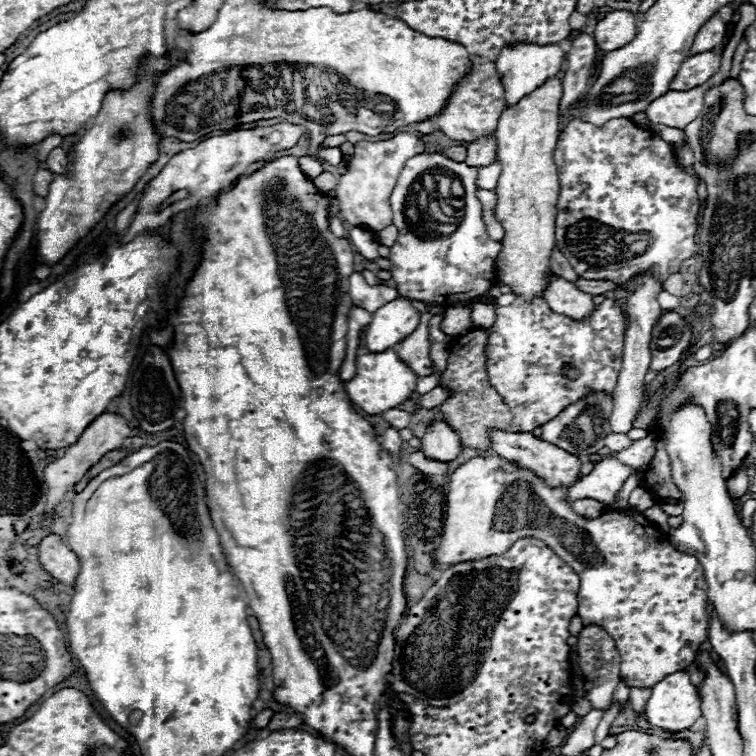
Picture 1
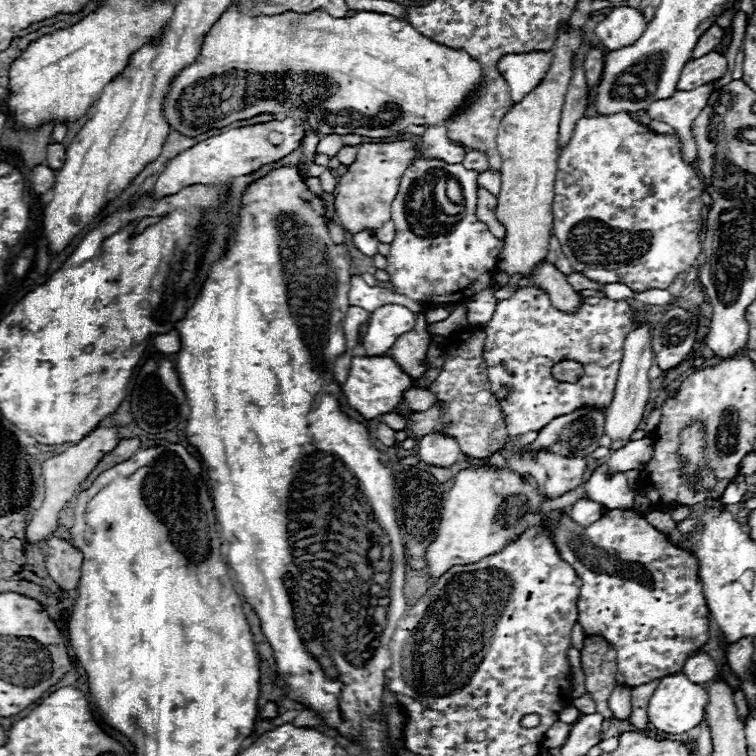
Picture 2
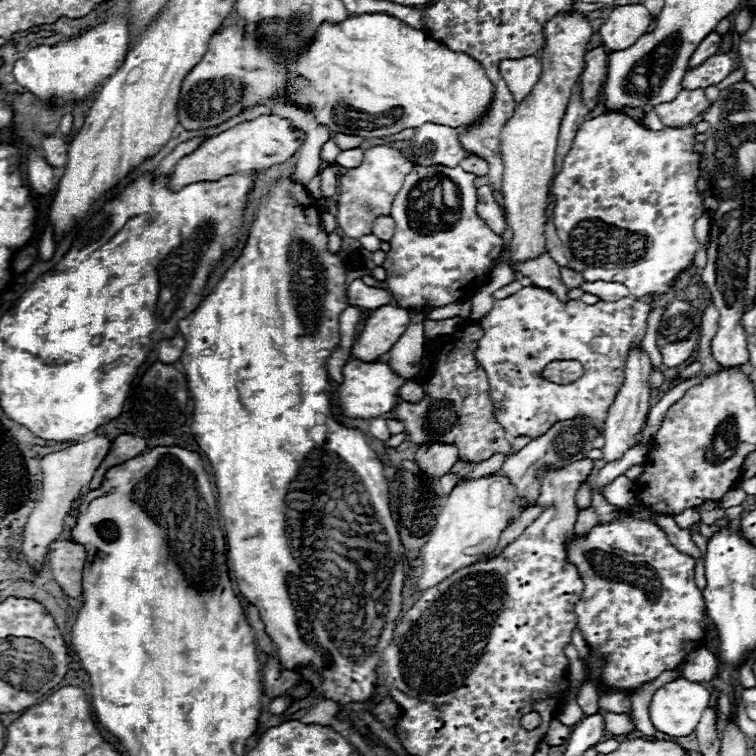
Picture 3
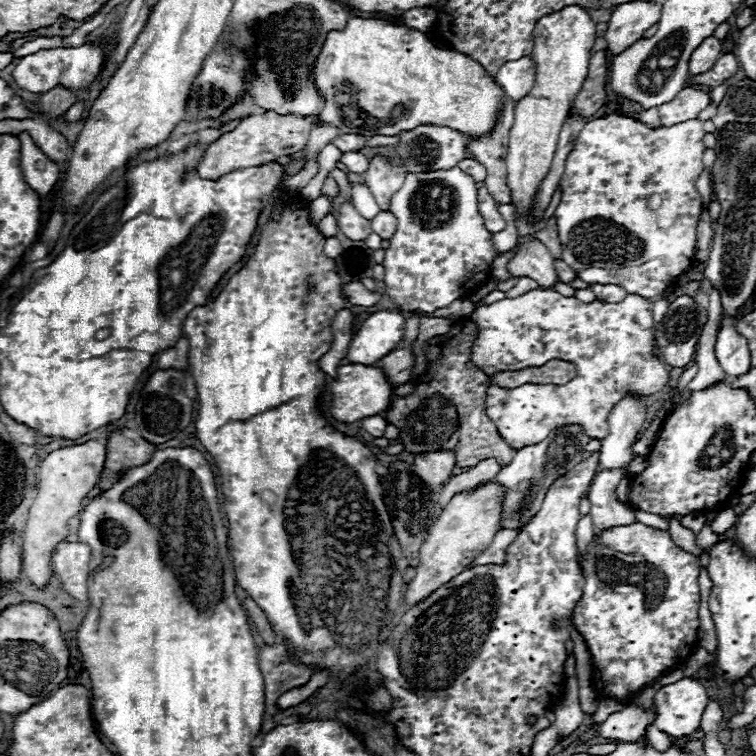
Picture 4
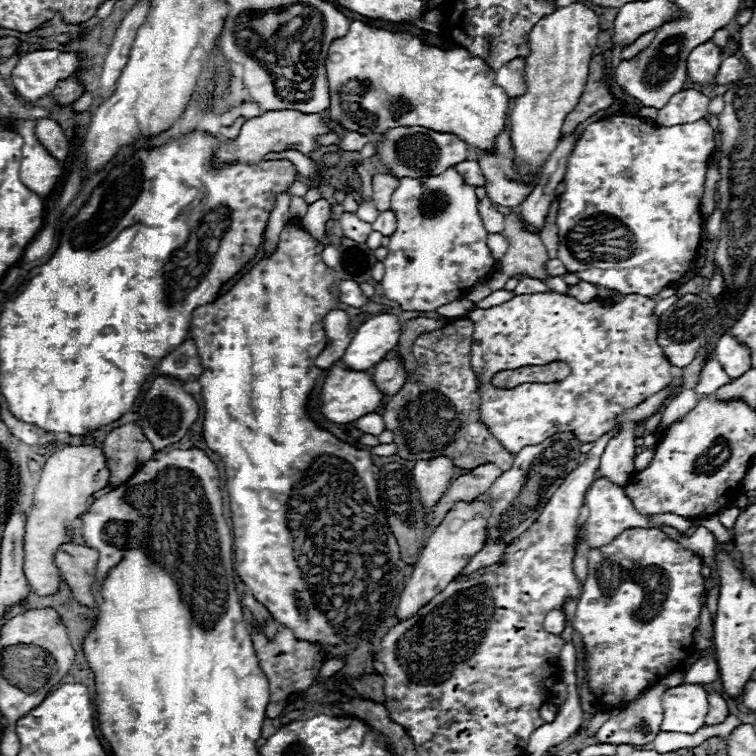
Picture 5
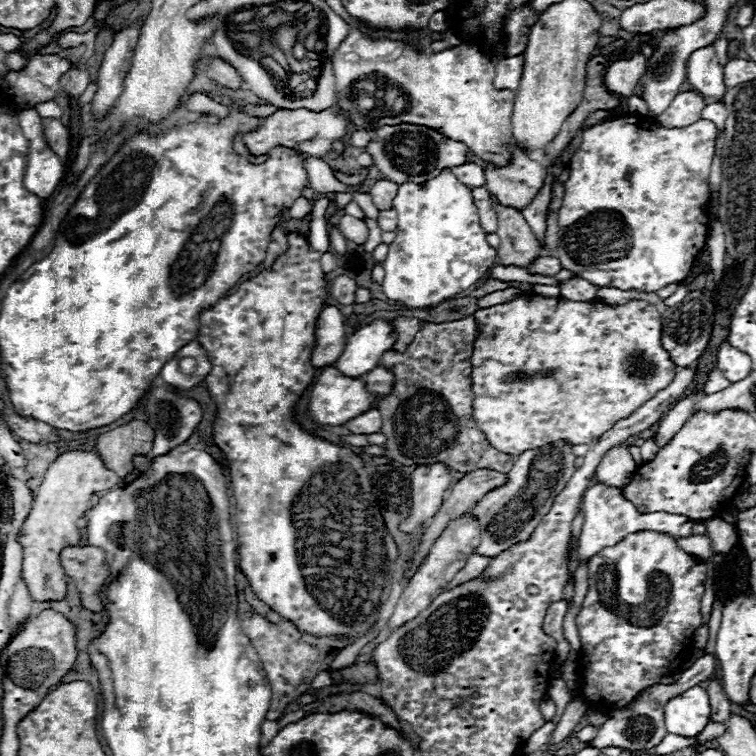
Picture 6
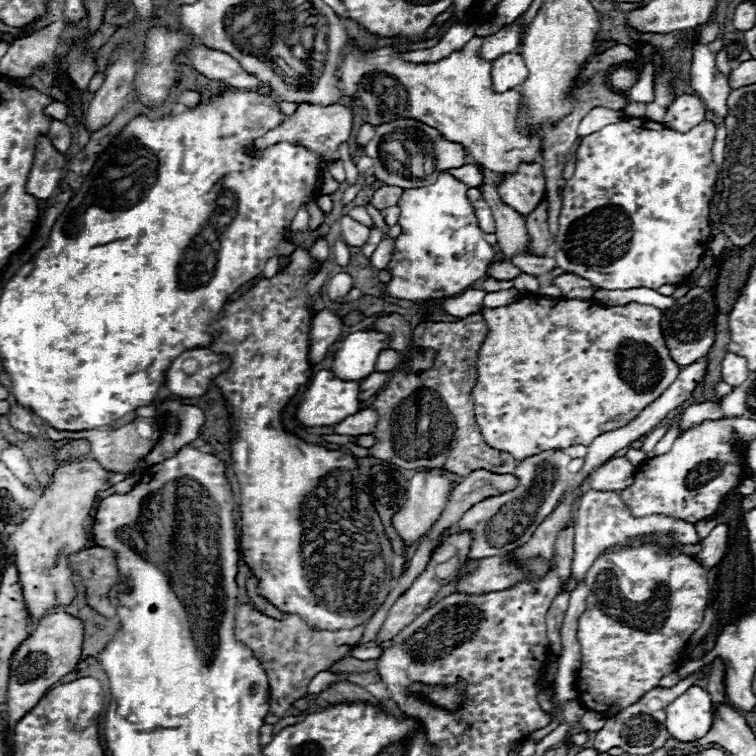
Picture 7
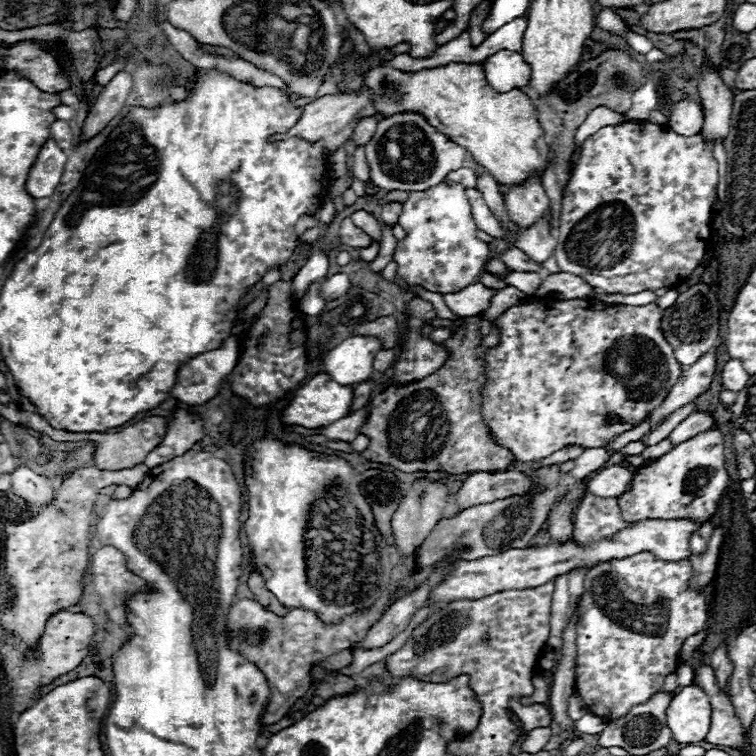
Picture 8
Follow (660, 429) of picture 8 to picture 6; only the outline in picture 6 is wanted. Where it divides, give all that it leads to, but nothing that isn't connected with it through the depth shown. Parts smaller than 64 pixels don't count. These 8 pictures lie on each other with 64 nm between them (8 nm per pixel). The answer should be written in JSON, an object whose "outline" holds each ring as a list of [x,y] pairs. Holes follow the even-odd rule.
{"outline":[[[652,436],[652,438],[648,438],[648,440],[646,440],[646,442],[640,446],[640,452],[642,452],[642,464],[650,462],[650,460],[656,456],[658,446],[654,444],[654,436]]]}

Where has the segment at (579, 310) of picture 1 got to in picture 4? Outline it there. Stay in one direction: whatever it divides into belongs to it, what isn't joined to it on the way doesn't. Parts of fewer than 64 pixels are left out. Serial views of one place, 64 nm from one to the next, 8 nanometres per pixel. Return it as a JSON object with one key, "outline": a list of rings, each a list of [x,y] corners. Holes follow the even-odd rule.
{"outline":[[[538,240],[524,242],[520,252],[508,262],[508,270],[512,272],[512,276],[532,278],[542,288],[552,288],[558,282],[554,258],[546,250],[546,246]]]}

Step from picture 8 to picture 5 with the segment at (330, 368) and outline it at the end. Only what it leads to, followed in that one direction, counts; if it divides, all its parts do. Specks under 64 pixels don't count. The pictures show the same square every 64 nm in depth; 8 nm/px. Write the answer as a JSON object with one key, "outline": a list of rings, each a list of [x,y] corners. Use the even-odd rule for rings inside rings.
{"outline":[[[376,314],[366,320],[346,348],[342,362],[352,370],[370,370],[398,344],[402,324],[394,314]]]}

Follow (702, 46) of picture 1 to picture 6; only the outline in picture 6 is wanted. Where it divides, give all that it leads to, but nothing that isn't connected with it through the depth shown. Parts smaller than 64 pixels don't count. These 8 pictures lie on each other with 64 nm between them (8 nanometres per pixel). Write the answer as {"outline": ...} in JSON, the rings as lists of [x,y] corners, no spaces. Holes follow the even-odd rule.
{"outline":[[[714,46],[698,48],[688,58],[688,82],[712,102],[720,102],[724,96],[724,80],[722,66],[718,64]]]}

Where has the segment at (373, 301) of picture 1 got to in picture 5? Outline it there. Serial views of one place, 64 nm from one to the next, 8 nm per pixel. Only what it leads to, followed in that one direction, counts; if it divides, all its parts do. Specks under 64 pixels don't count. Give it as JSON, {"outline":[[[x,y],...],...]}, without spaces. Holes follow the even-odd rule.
{"outline":[[[342,280],[342,282],[338,282],[338,298],[344,304],[350,304],[354,308],[360,308],[360,306],[364,306],[364,304],[370,302],[370,298],[366,298],[364,292],[360,290],[360,284],[354,282],[354,280]]]}

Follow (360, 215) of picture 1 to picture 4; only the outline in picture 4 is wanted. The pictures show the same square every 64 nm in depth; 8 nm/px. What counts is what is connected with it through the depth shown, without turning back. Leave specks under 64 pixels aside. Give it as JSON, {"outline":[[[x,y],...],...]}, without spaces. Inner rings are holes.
{"outline":[[[376,154],[370,164],[368,170],[362,174],[356,172],[348,172],[348,184],[356,186],[356,184],[366,184],[368,190],[372,192],[376,204],[380,210],[390,210],[390,202],[392,196],[402,188],[402,182],[406,178],[406,168],[398,166],[394,160]],[[344,202],[338,210],[338,228],[340,232],[350,238],[350,240],[364,240],[372,234],[372,228],[370,228],[370,220],[362,218],[360,212],[354,208],[352,202]]]}

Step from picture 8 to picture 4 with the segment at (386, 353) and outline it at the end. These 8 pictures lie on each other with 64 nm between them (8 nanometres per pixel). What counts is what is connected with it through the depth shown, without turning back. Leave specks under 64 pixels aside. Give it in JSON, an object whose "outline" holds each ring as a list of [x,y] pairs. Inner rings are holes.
{"outline":[[[472,321],[457,324],[445,335],[436,336],[421,346],[429,360],[438,358],[438,368],[428,374],[428,380],[416,382],[416,392],[408,398],[394,398],[386,420],[400,428],[402,444],[408,452],[432,452],[432,450],[454,450],[458,466],[474,466],[486,458],[496,458],[502,466],[508,464],[516,450],[498,434],[494,422],[486,416],[486,390],[488,376],[476,368],[470,360],[472,342],[478,338],[478,328]],[[442,396],[446,400],[430,400]]]}

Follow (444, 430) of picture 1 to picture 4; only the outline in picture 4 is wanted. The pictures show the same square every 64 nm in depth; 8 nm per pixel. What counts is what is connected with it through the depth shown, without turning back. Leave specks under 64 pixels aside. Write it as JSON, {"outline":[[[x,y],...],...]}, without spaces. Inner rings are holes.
{"outline":[[[436,450],[428,454],[418,454],[414,458],[414,472],[432,490],[436,486],[442,486],[452,476],[454,464],[456,464],[456,454],[452,450]]]}

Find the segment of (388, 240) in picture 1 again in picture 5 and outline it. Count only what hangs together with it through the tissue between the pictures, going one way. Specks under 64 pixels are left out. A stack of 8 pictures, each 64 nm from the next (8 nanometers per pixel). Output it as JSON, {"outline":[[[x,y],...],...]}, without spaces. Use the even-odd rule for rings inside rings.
{"outline":[[[390,210],[380,212],[378,218],[374,220],[372,228],[374,228],[376,232],[380,232],[382,236],[392,236],[394,230],[396,230],[396,216],[394,216],[394,212],[390,212]]]}

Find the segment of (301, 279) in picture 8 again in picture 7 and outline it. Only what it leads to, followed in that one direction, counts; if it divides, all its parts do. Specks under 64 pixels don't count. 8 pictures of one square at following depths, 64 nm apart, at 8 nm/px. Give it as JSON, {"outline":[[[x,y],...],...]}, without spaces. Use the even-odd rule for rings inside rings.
{"outline":[[[320,236],[320,238],[318,238],[316,242],[314,242],[314,246],[310,248],[310,254],[312,254],[312,256],[316,256],[316,258],[318,258],[320,262],[322,262],[324,258],[328,258],[328,256],[330,256],[330,248],[328,248],[328,240]]]}

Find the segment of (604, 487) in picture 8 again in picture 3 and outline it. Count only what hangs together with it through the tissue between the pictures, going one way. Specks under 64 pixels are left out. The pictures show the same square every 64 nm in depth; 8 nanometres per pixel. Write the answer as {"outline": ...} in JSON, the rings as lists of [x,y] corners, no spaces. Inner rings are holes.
{"outline":[[[630,348],[628,352],[628,360],[626,360],[626,368],[624,368],[624,382],[616,394],[614,404],[610,406],[606,420],[604,420],[604,460],[618,460],[622,458],[622,454],[630,448],[630,444],[634,444],[634,436],[642,430],[646,416],[648,416],[648,400],[650,400],[650,386],[648,386],[648,376],[650,376],[650,358],[644,350],[640,348]]]}

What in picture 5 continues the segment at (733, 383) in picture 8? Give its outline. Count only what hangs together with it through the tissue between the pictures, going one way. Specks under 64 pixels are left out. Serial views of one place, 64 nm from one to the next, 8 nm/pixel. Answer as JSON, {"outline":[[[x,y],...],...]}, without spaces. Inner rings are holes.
{"outline":[[[728,332],[720,336],[720,340],[714,346],[714,356],[720,362],[720,366],[724,368],[724,372],[734,380],[738,376],[742,376],[744,372],[748,372],[752,368],[750,364],[750,350],[746,344],[738,342],[734,336],[730,336]]]}

